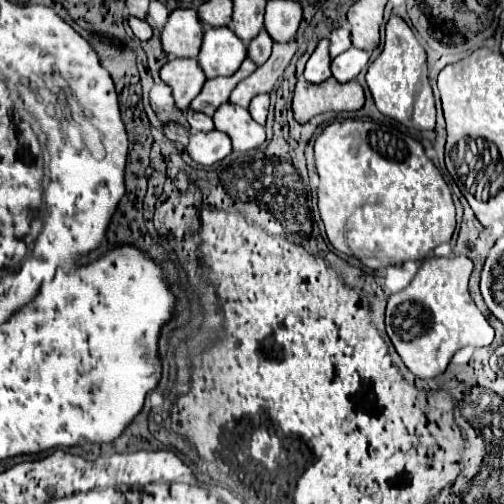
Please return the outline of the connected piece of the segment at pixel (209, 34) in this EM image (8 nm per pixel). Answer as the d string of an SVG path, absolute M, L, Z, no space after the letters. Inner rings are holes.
M205 27L203 47L197 57L209 79L231 75L247 57L247 45L229 27Z

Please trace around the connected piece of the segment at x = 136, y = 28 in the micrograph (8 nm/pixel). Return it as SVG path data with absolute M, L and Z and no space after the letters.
M129 17L129 27L133 29L133 33L135 33L135 35L137 35L141 41L151 39L151 35L153 35L153 29L151 29L151 25L149 25L145 19Z

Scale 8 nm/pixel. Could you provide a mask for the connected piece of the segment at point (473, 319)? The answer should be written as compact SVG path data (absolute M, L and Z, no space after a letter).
M465 255L427 257L415 279L387 303L387 335L407 369L421 379L441 375L455 351L471 345L485 347L493 341L493 327L473 303L467 283L473 263Z

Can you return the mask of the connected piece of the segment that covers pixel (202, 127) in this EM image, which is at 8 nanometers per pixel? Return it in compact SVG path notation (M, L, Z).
M191 107L185 109L185 113L187 113L187 123L191 125L193 131L209 131L209 129L213 129L213 119L207 117L205 113L199 113L199 111L191 109Z

